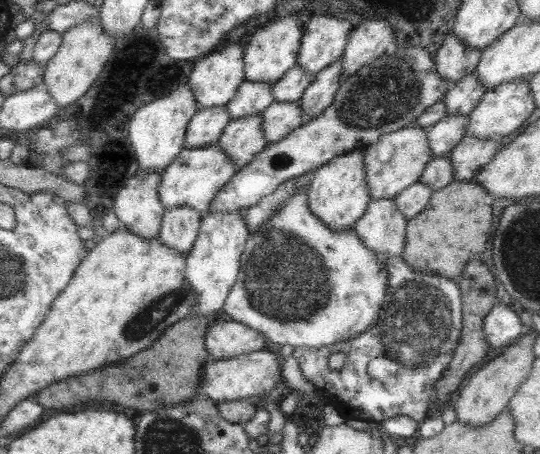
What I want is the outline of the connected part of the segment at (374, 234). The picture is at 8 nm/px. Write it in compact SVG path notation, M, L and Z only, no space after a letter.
M395 199L372 200L355 230L369 248L383 253L387 259L403 257L408 246L409 221Z

